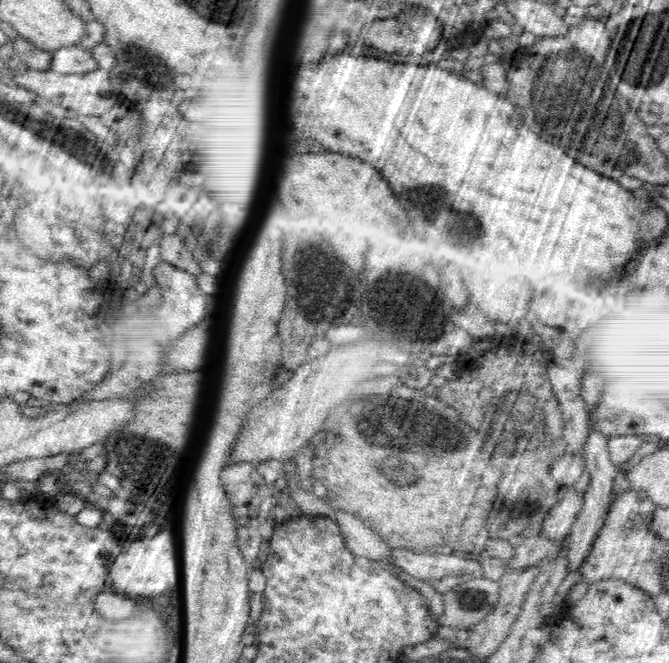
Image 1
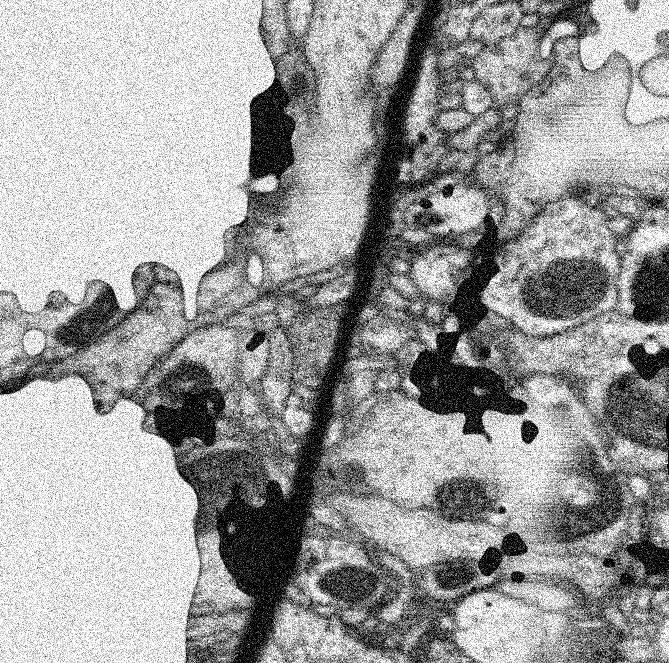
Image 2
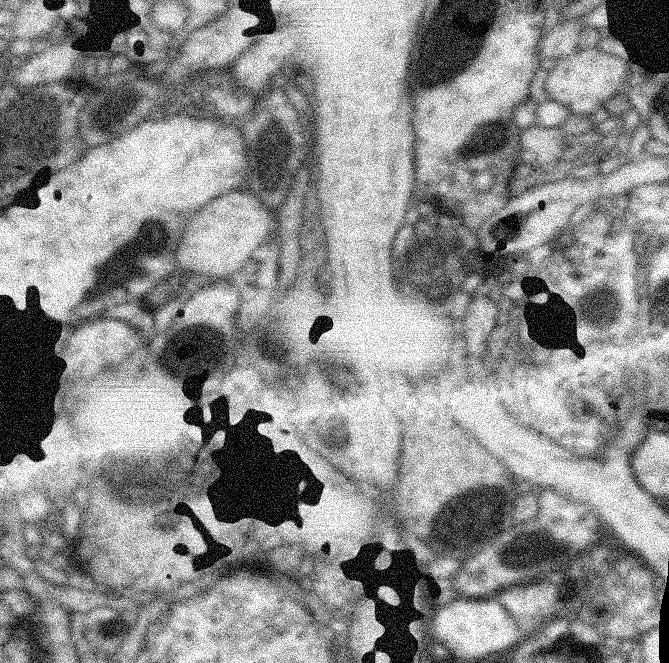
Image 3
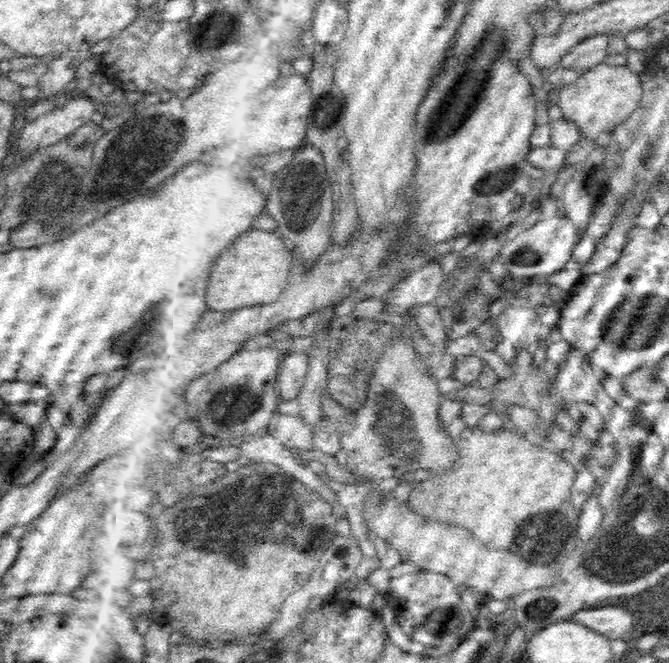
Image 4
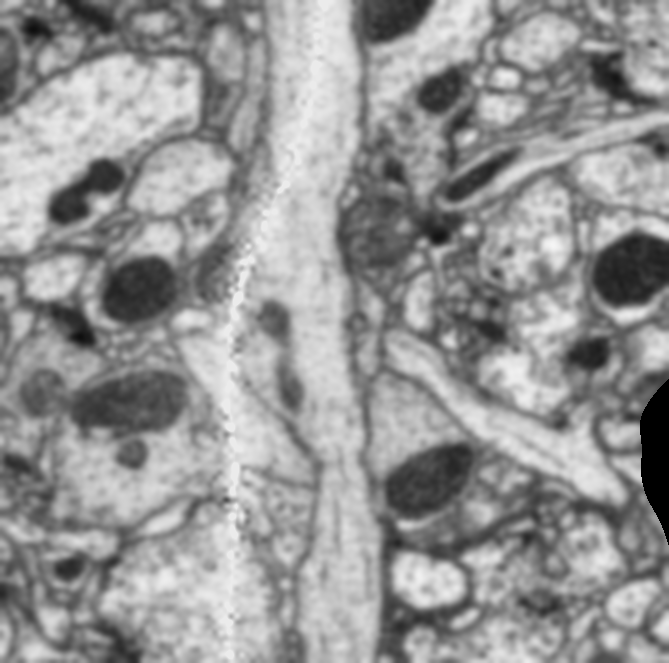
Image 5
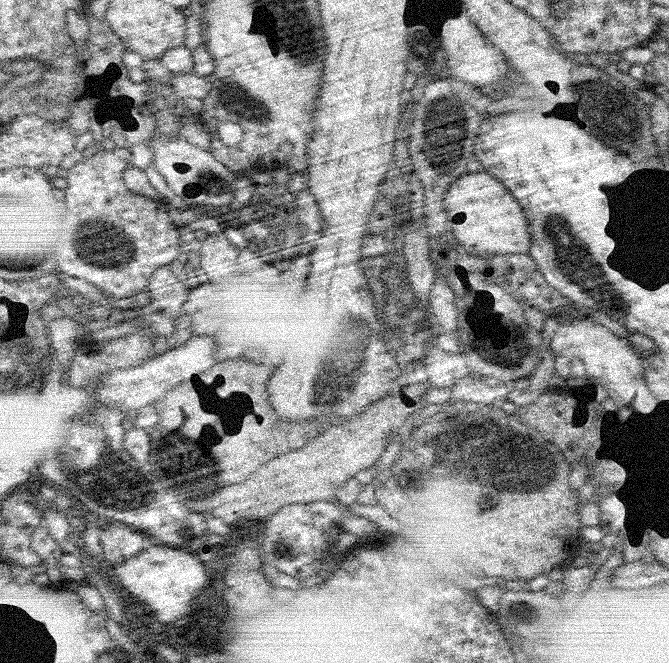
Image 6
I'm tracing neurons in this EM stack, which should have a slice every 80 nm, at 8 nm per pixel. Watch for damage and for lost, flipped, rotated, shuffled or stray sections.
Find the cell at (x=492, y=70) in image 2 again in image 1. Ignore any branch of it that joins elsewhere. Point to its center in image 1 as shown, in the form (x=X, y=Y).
(x=36, y=13)

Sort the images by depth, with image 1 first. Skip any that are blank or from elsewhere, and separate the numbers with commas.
1, 5, 3, 6, 4, 2

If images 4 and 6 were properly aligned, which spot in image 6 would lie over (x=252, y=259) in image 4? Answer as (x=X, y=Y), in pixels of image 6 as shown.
(x=492, y=202)

